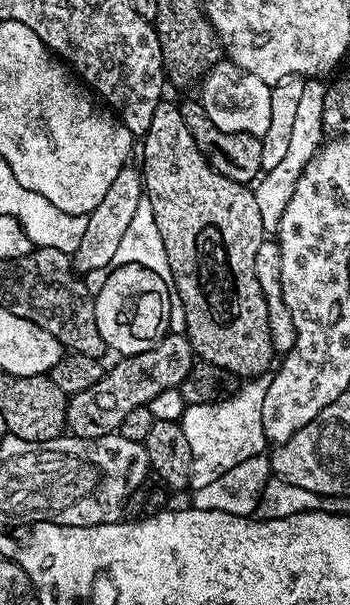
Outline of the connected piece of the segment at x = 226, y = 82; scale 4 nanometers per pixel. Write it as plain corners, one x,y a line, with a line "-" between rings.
221,59
204,74
199,82
198,100
206,111
210,123
218,127
218,131
227,133
245,133
263,138
270,127
270,95
272,85
258,79
258,75
250,75
235,63

